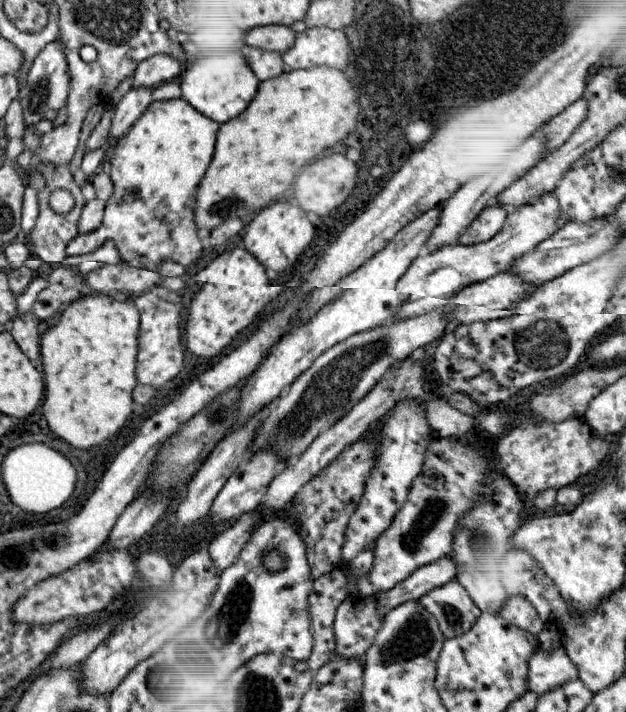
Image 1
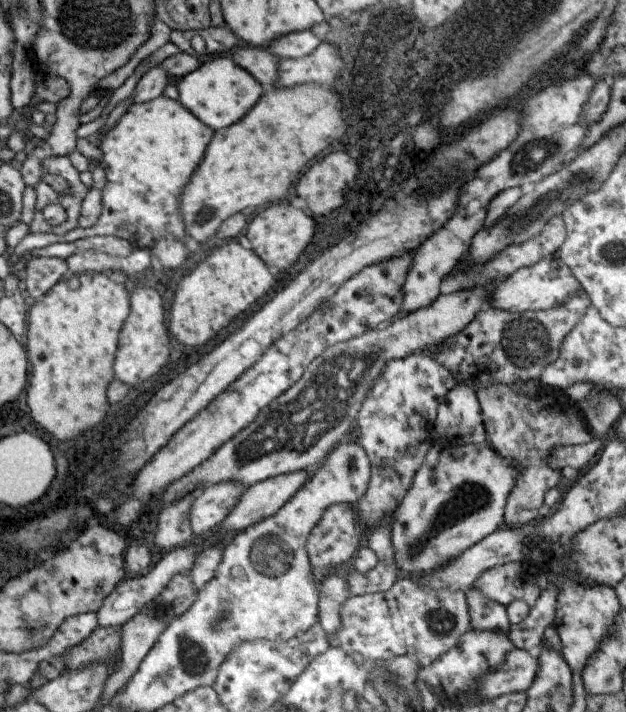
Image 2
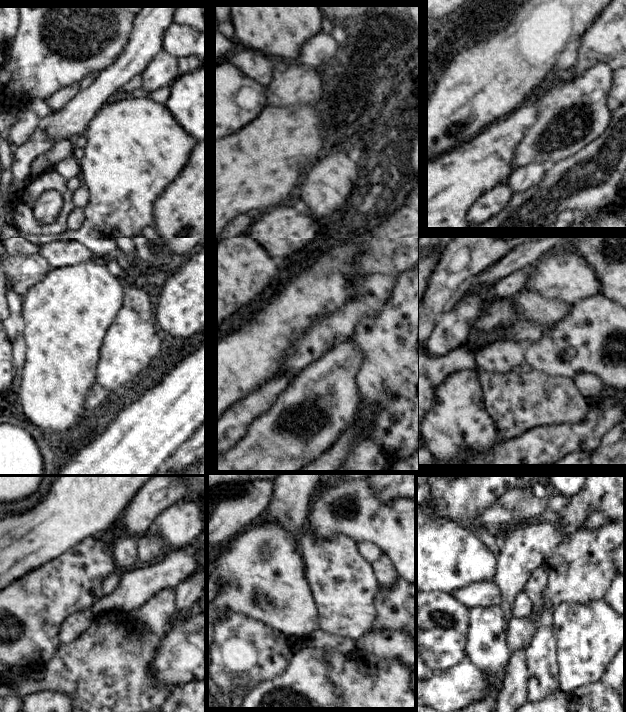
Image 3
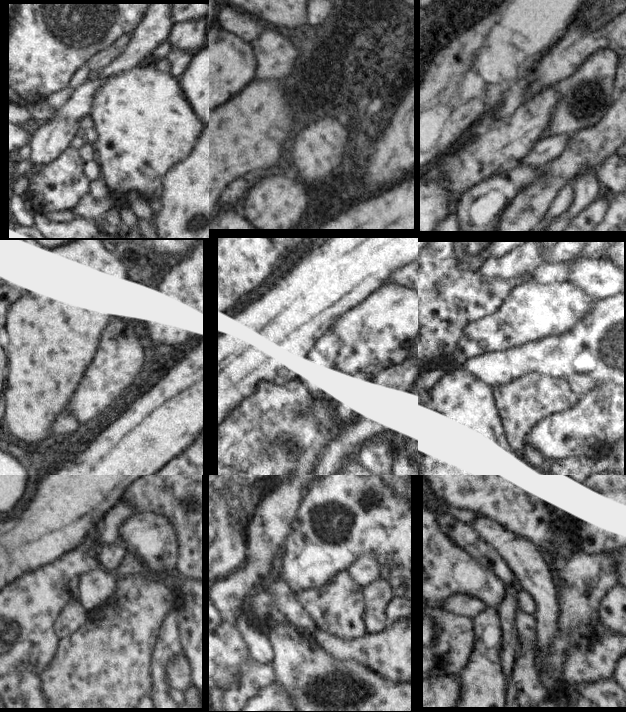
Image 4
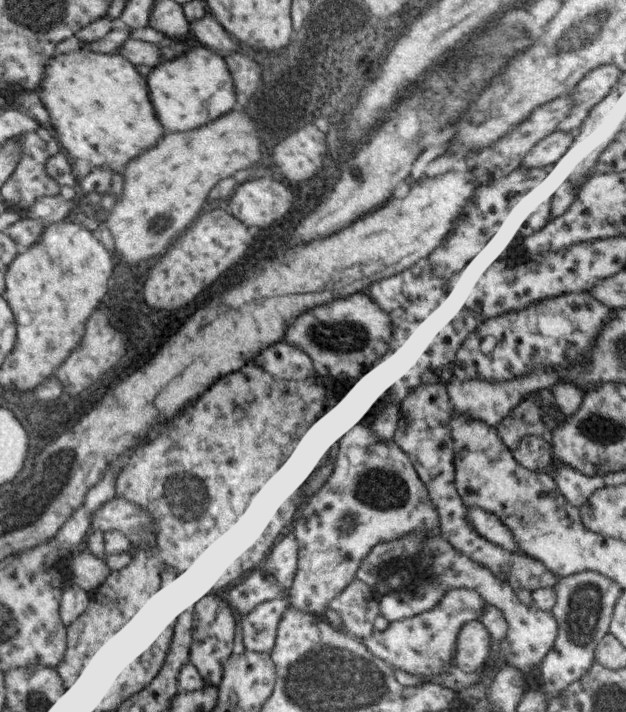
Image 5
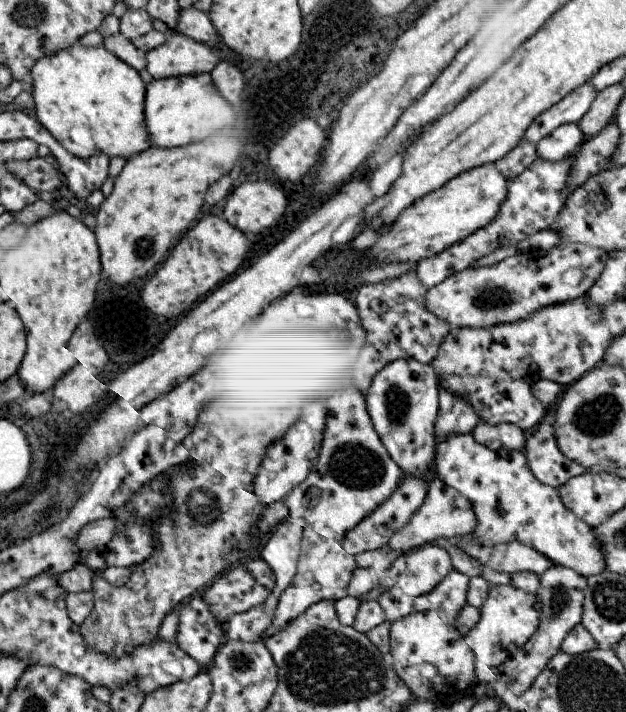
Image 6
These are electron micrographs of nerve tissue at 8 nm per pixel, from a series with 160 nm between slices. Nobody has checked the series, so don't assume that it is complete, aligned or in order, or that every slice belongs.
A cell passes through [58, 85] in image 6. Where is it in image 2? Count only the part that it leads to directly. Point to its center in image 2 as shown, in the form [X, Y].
[148, 157]

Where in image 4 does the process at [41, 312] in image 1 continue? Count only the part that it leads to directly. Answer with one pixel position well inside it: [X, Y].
[2, 287]

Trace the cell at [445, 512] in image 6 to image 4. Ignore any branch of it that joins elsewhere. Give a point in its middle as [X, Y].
[532, 571]

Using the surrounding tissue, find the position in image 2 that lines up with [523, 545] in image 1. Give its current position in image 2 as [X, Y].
[518, 549]

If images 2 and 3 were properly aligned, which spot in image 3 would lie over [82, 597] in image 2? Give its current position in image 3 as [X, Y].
[76, 598]

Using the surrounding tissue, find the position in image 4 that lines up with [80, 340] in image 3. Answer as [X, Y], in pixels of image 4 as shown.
[70, 365]

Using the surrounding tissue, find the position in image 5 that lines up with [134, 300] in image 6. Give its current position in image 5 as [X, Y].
[134, 291]

